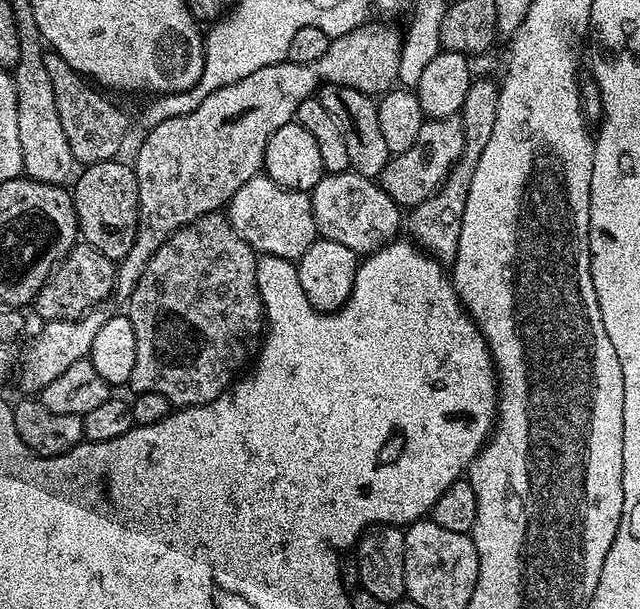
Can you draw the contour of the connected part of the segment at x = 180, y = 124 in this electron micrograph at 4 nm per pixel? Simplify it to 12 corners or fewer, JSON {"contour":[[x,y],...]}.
{"contour":[[359,25],[147,130],[126,299],[171,233],[223,210],[320,86],[383,95],[402,33]]}

